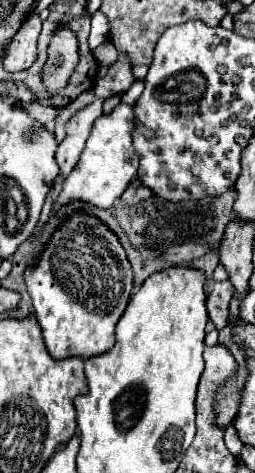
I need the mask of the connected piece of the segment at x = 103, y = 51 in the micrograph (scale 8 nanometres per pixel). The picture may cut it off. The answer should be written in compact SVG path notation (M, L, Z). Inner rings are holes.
M106 39L102 45L98 45L98 47L94 49L94 57L96 57L96 61L98 61L100 65L110 65L112 61L116 61L118 51L116 51L116 47L112 45L112 41Z

